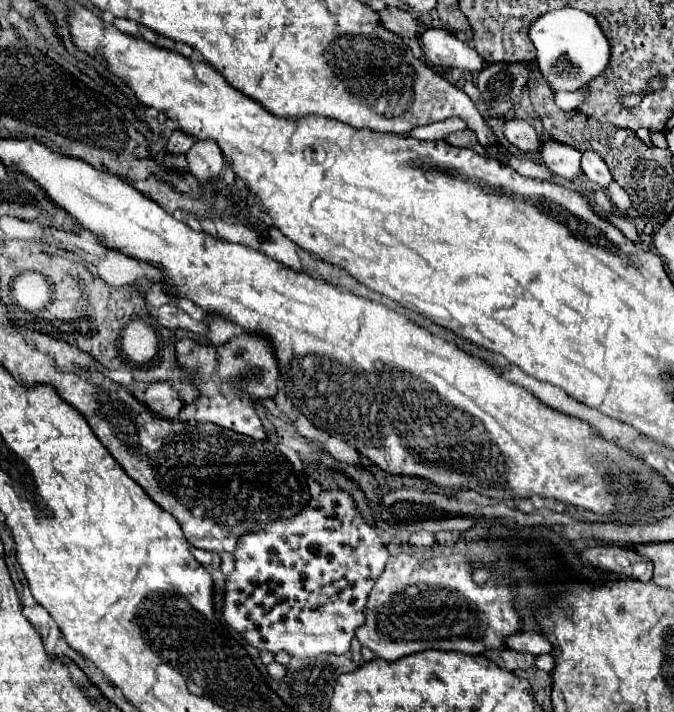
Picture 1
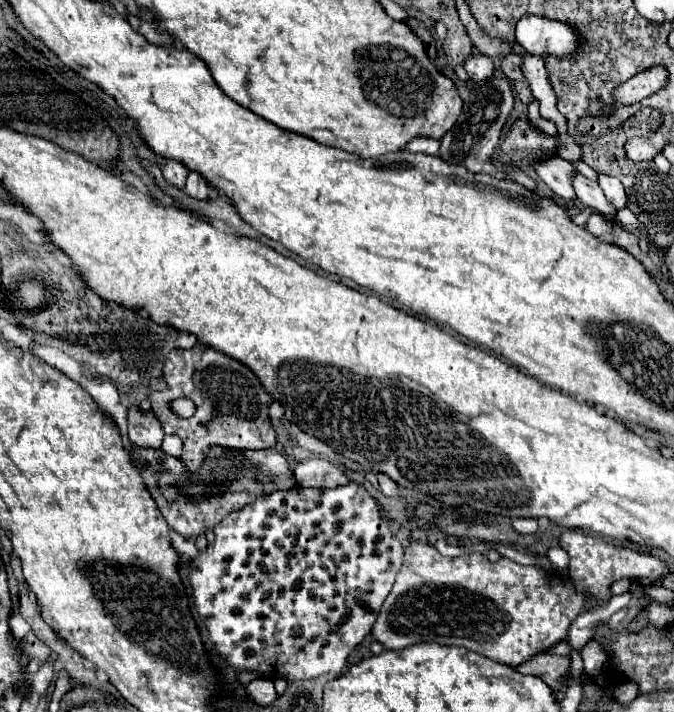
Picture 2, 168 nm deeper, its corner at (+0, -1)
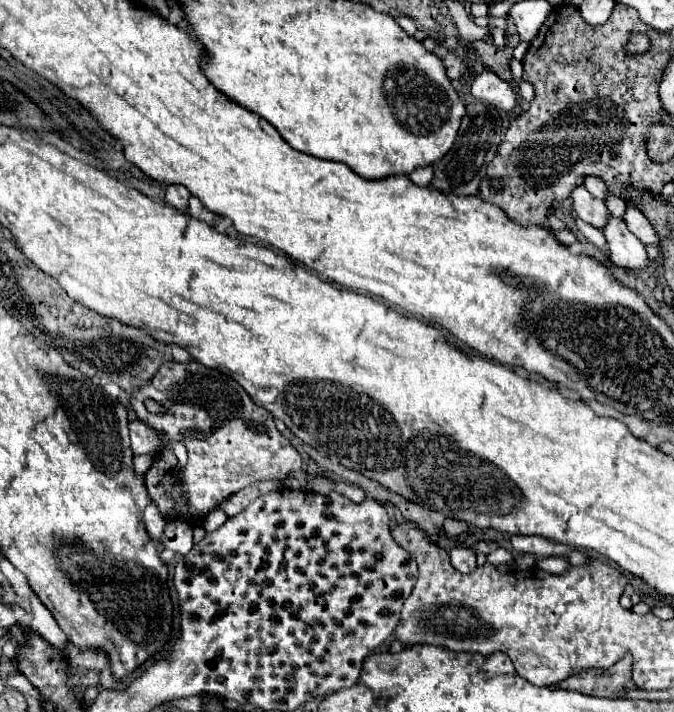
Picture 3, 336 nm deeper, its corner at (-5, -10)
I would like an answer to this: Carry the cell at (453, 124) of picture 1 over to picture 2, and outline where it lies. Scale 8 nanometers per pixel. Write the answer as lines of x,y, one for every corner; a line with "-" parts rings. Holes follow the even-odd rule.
413,138
413,140
407,144
407,150
409,150
409,152
415,152
415,154
433,154
433,156
437,156
437,152
439,152
439,140

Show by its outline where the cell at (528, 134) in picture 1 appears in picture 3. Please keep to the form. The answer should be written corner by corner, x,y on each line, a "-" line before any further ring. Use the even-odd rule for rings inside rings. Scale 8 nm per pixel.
576,185
576,189
572,189
572,193
570,193
570,199
572,199
572,209
576,211
576,215
582,221
586,221
598,229
604,227
606,215
608,215
604,201
594,199
592,193
584,185

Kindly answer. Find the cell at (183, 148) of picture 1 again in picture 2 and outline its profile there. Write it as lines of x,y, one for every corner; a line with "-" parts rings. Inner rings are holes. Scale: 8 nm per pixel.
165,160
165,162
163,162
163,178
165,178
171,186
183,190
187,174
189,174
189,172
187,172
187,168
185,168
181,162
173,162
173,160

